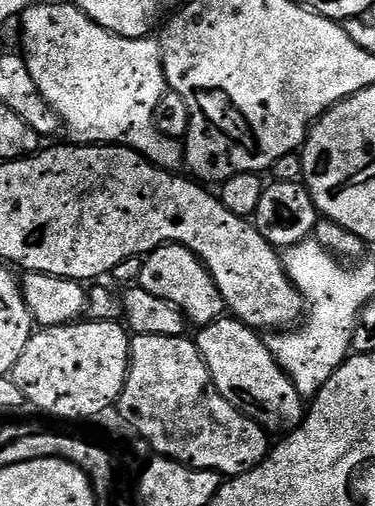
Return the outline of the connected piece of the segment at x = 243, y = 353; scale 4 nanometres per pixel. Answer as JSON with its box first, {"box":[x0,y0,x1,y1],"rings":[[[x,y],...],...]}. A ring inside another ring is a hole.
{"box":[198,315,305,435],"rings":[[[224,315],[218,321],[202,326],[198,333],[199,350],[209,367],[209,375],[217,391],[224,399],[233,403],[233,407],[240,409],[246,417],[252,417],[268,434],[275,435],[278,429],[290,431],[299,428],[305,416],[304,398],[300,397],[297,387],[293,387],[289,375],[285,375],[285,371],[275,362],[275,356],[267,349],[266,340],[256,330],[230,315]]]}

